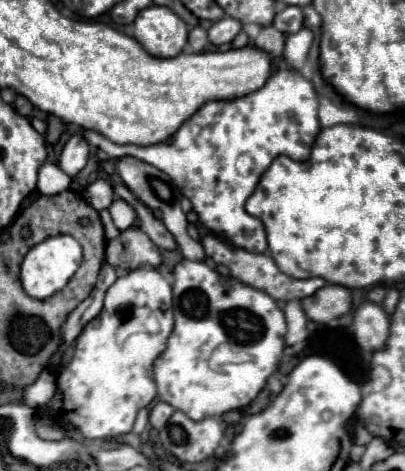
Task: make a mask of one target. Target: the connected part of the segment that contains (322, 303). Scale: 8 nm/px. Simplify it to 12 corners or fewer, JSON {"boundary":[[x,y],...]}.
{"boundary":[[326,285],[304,299],[312,321],[324,323],[348,313],[346,287]]}

